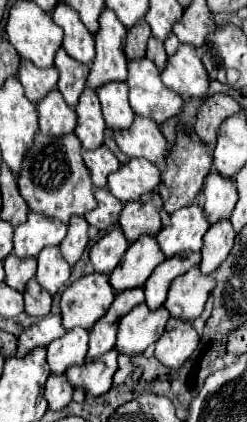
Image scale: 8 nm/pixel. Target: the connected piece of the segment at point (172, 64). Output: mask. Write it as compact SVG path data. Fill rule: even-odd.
M179 45L177 53L167 59L161 79L183 99L203 99L211 81L197 51L191 45Z

